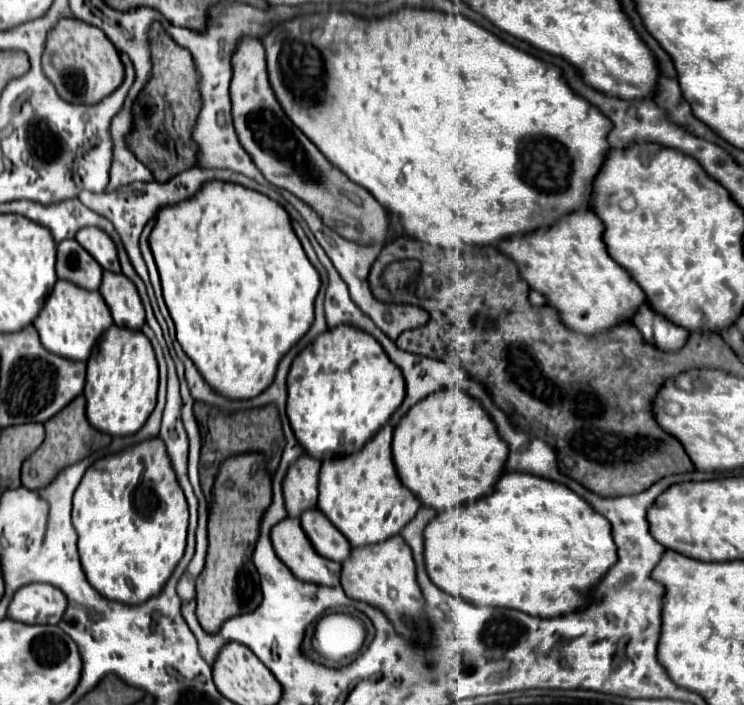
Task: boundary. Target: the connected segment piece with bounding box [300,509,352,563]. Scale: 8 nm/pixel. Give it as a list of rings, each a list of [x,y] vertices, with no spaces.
[[[310,509],[310,513],[302,513],[300,523],[314,549],[322,557],[342,563],[350,555],[350,543],[346,537],[342,537],[342,533],[338,533],[338,529],[334,529],[334,525],[330,525],[330,521],[326,521],[326,515],[322,515],[322,511]]]

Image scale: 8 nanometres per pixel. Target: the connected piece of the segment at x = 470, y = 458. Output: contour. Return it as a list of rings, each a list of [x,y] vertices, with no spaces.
[[[458,387],[440,389],[438,393],[424,397],[418,405],[410,407],[410,411],[398,421],[392,437],[392,457],[396,471],[402,483],[424,503],[434,507],[436,511],[450,509],[458,503],[476,501],[488,493],[492,493],[494,483],[504,471],[504,461],[508,457],[508,445],[500,439],[492,417],[484,411],[480,401],[466,395]]]

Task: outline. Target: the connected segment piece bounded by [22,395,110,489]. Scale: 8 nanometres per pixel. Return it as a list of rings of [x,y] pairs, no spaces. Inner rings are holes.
[[[84,395],[70,401],[70,405],[66,405],[60,413],[56,413],[44,425],[46,425],[44,443],[22,463],[22,485],[28,489],[40,489],[40,487],[48,485],[60,469],[76,463],[78,459],[82,459],[86,455],[90,455],[90,451],[92,451],[90,447],[106,447],[110,443],[110,435],[94,429],[88,423]]]

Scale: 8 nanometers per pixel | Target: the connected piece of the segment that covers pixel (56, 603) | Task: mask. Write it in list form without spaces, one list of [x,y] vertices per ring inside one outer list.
[[[46,583],[20,587],[8,607],[8,617],[30,625],[56,625],[66,611],[66,595]]]

